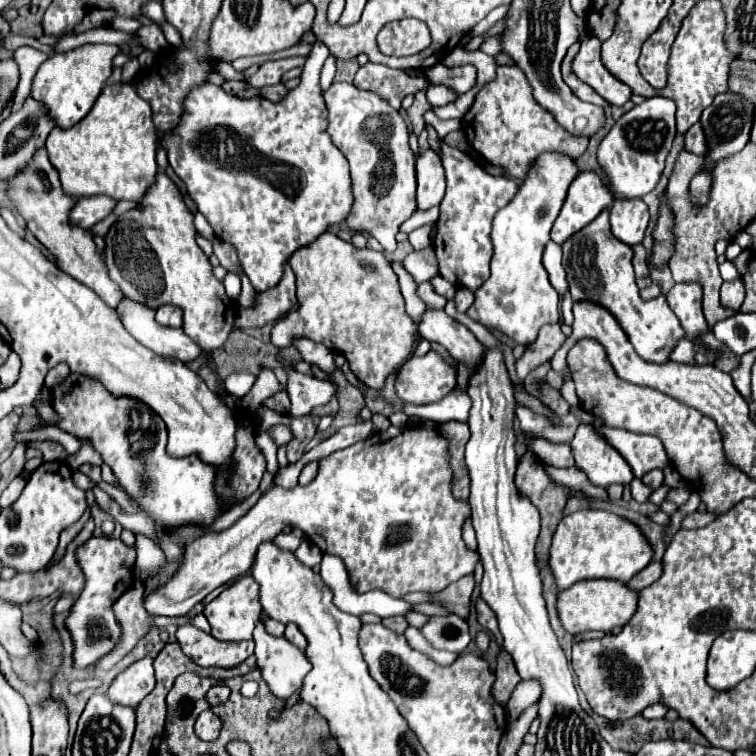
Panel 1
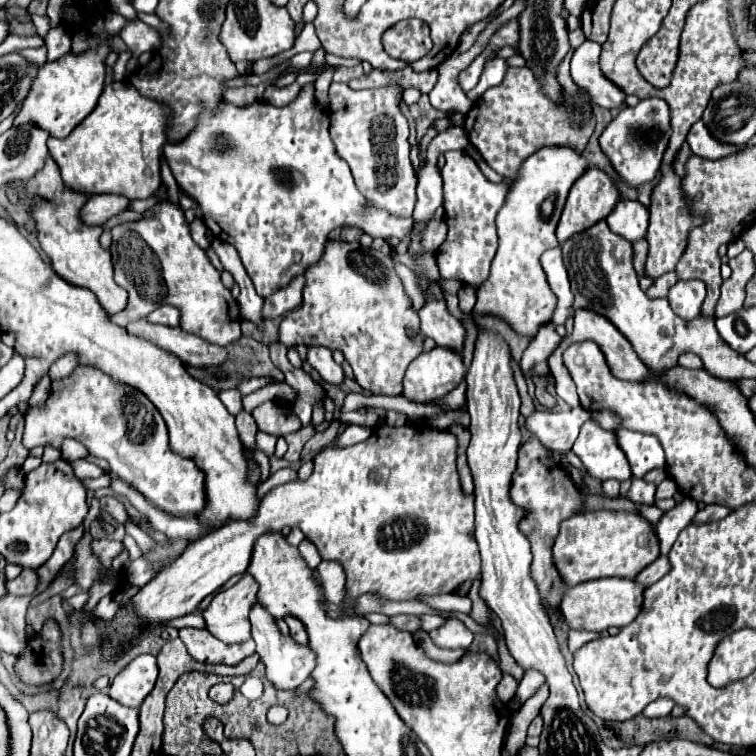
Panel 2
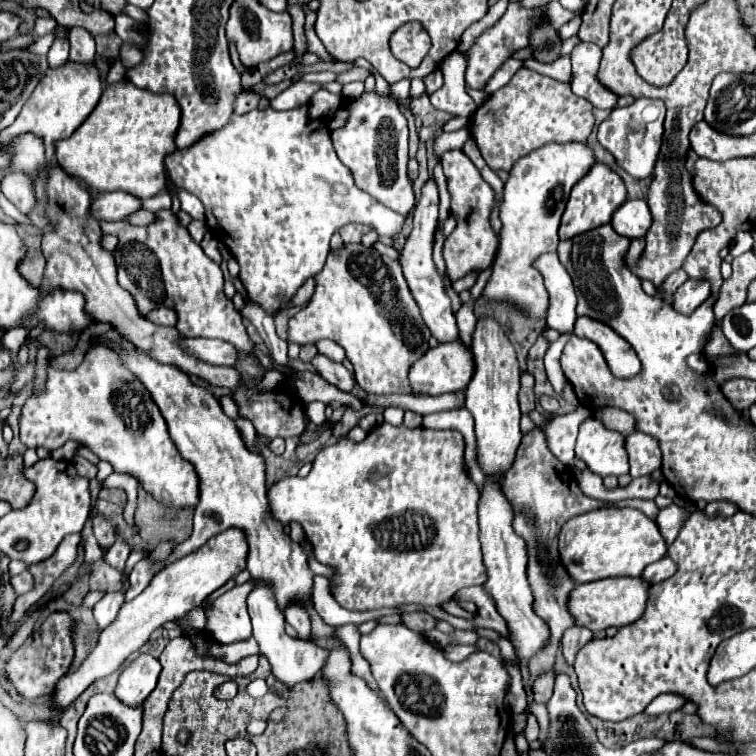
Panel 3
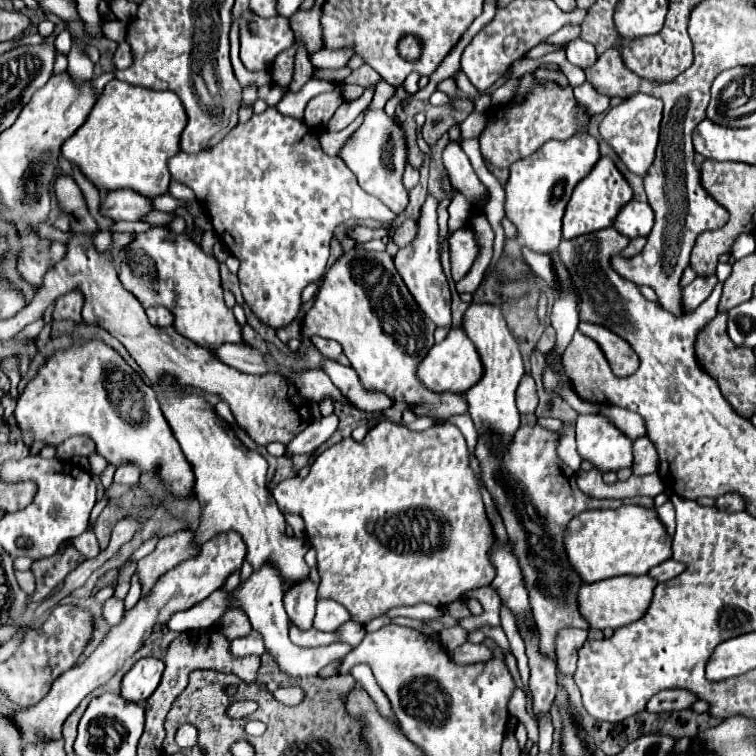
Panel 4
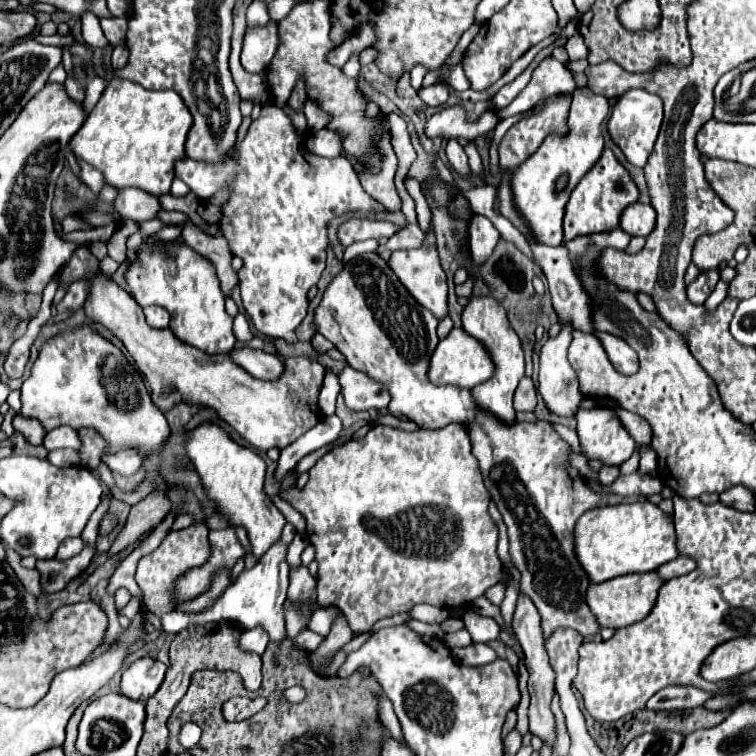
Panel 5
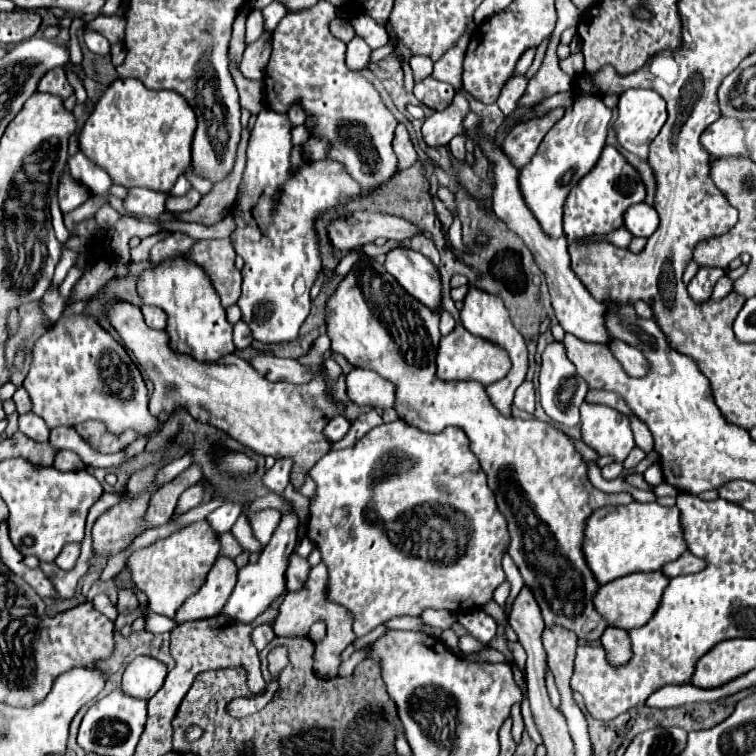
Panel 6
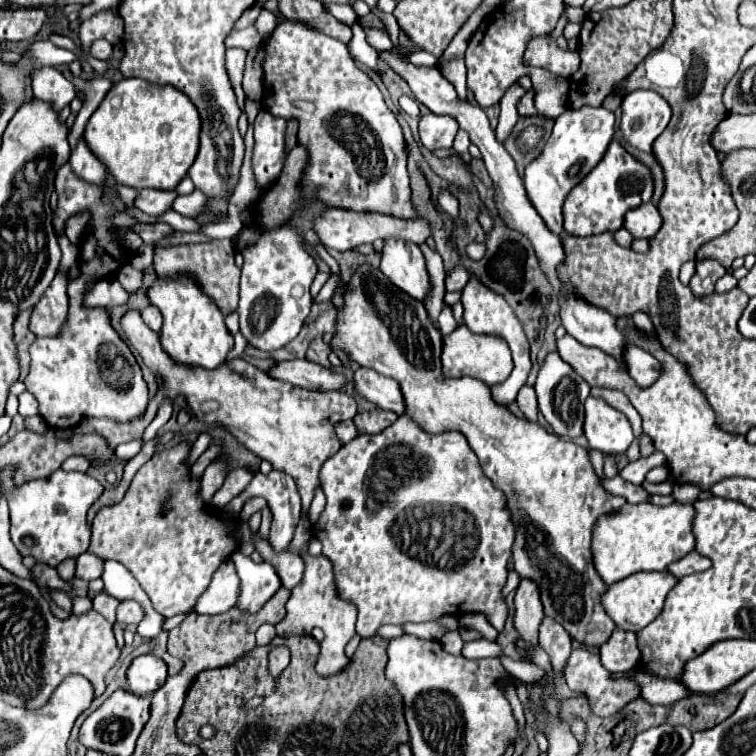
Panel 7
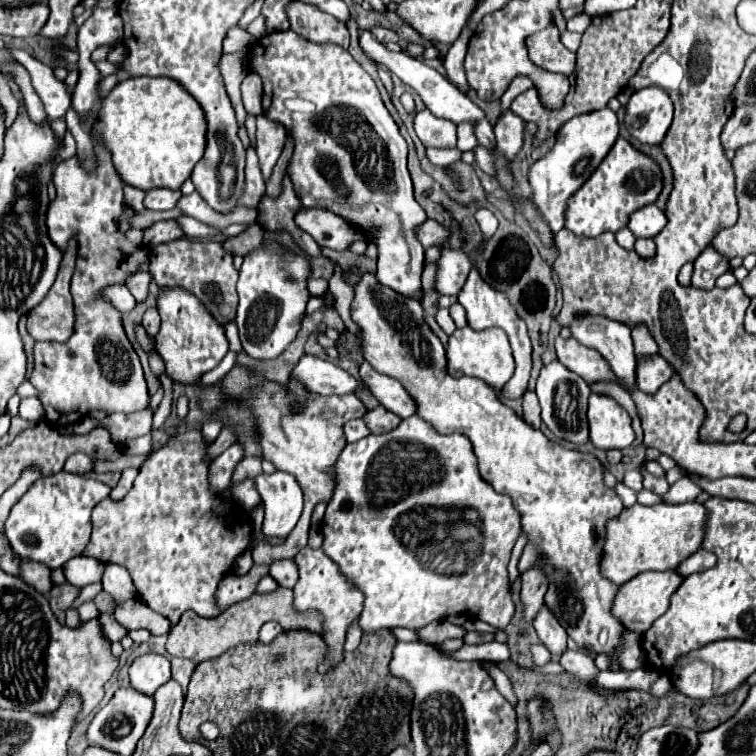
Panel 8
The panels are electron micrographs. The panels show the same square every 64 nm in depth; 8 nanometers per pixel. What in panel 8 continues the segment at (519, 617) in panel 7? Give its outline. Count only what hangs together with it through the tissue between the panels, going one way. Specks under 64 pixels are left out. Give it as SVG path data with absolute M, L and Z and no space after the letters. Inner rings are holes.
M534 564L522 574L522 602L526 622L532 622L538 610L542 608L544 588L548 588L548 580L544 580L544 572L540 572L540 566Z

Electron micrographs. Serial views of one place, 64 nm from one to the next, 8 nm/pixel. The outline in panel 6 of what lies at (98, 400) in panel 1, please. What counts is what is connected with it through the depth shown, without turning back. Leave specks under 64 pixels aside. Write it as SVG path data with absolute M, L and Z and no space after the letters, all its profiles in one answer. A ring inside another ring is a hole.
M72 314L58 320L58 324L48 330L32 348L32 366L24 378L24 388L32 398L32 412L38 414L48 428L74 426L84 420L102 420L112 434L120 434L134 428L138 434L156 434L160 430L158 420L148 412L148 390L142 380L140 370L128 356L126 348L116 342L100 324L96 316Z

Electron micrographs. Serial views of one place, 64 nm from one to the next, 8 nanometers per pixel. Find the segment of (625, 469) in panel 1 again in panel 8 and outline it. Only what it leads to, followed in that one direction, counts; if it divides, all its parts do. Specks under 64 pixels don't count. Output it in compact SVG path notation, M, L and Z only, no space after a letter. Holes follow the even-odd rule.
M590 394L588 422L590 422L590 440L596 448L624 450L636 438L630 414L610 396Z

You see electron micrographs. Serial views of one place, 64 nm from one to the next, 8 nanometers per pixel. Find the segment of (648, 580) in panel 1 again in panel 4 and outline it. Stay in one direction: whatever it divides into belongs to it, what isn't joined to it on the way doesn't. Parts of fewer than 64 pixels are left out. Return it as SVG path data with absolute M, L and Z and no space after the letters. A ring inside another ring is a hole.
M666 560L666 562L658 564L658 566L654 566L648 574L650 574L654 580L658 580L658 582L666 582L666 580L678 576L680 572L684 572L684 568L686 568L686 564L682 564L682 562Z

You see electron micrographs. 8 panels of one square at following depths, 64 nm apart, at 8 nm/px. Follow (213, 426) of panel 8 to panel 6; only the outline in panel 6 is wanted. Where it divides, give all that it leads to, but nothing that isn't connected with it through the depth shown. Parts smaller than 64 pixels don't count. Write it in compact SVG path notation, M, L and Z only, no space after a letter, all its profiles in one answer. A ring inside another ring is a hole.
M189 454L184 455L181 458L175 459L162 467L156 474L157 487L161 487L163 484L173 480L182 471L188 468L191 464L191 456Z

